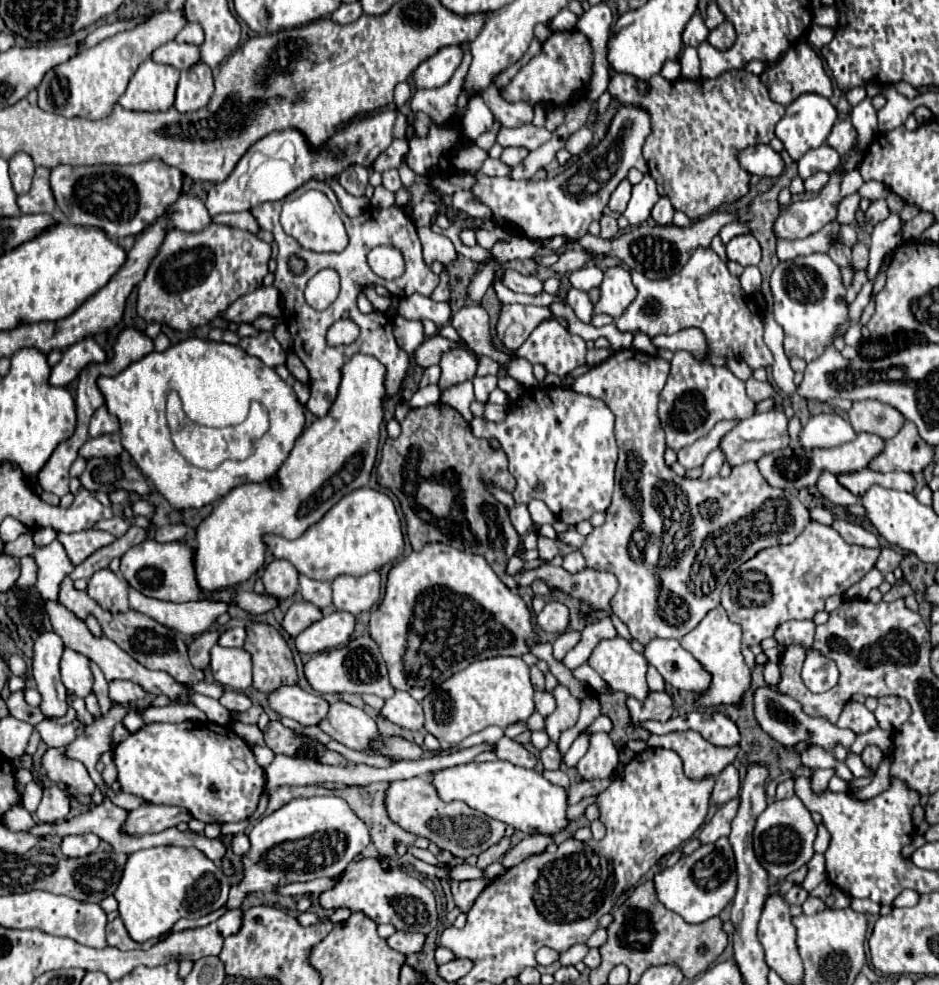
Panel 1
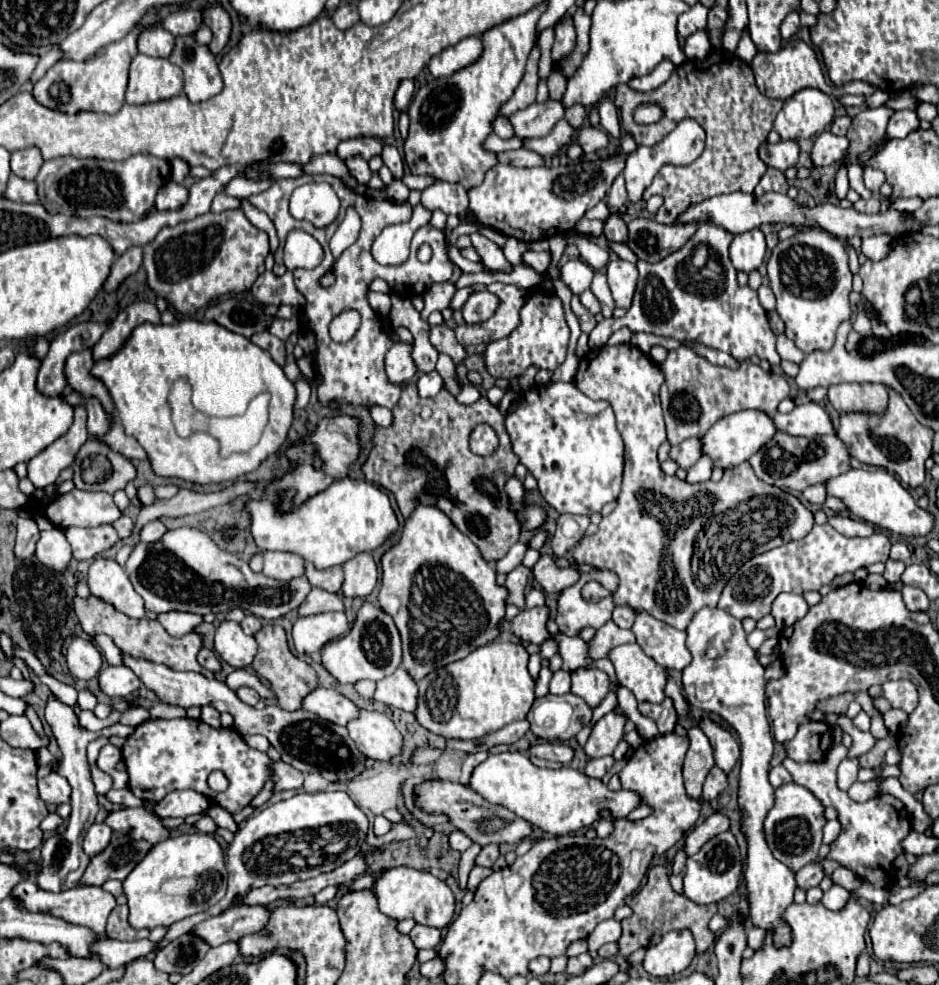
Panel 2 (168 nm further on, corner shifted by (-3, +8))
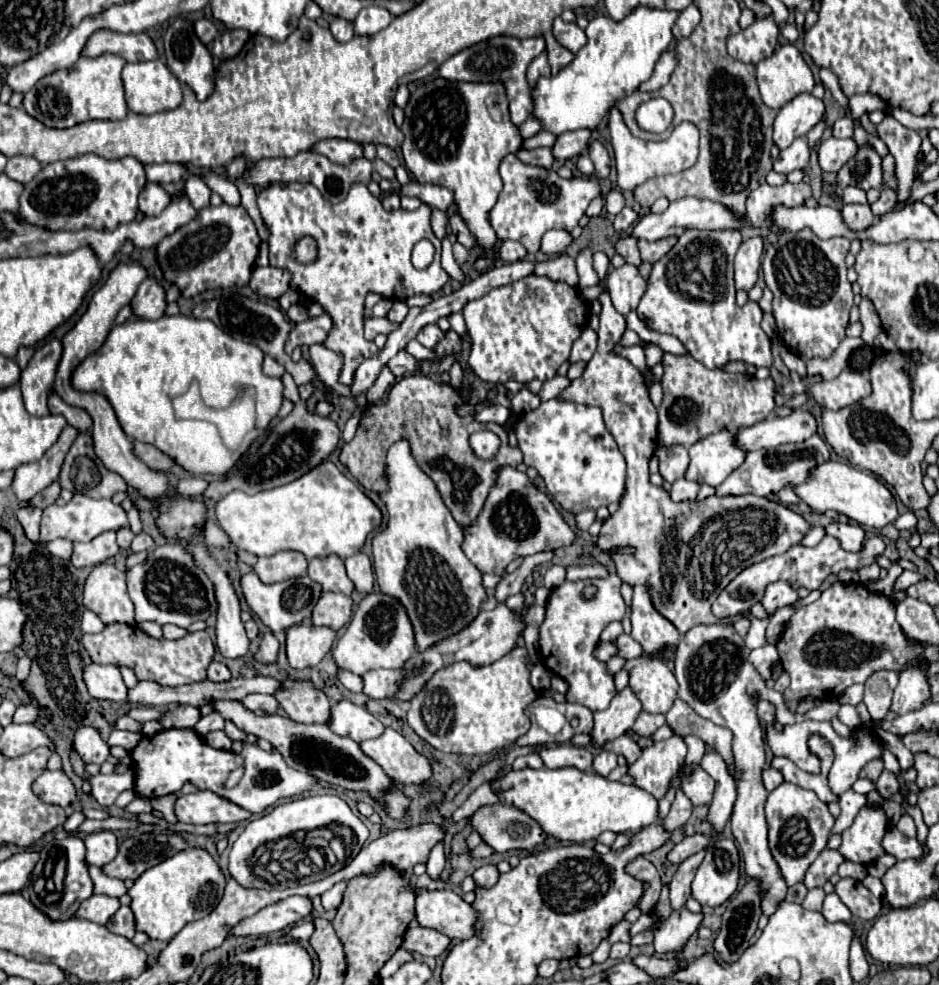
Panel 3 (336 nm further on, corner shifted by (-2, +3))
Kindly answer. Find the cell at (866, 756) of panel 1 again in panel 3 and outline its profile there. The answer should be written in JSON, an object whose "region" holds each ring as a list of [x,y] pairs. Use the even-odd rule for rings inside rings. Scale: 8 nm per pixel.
{"region":[[[871,760],[861,770],[861,778],[869,778],[871,782],[877,782],[877,778],[879,778],[881,772],[883,772],[883,762],[881,760]]]}

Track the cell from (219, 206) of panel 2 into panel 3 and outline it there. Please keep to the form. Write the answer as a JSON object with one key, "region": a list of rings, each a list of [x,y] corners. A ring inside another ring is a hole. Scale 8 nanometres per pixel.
{"region":[[[189,176],[185,178],[185,188],[183,188],[185,196],[189,198],[191,206],[195,210],[203,208],[203,206],[209,206],[209,196],[211,196],[211,190],[207,188],[207,184],[203,180],[197,180],[195,176]]]}

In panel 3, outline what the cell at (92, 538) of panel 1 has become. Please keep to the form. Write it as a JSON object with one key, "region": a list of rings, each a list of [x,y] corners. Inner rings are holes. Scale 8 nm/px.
{"region":[[[103,532],[91,542],[75,542],[71,562],[77,568],[83,568],[83,566],[91,568],[113,558],[117,552],[119,552],[119,546],[115,542],[115,532]]]}

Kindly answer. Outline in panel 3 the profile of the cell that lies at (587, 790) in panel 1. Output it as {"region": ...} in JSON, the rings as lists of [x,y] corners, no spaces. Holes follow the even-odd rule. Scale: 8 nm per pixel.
{"region":[[[601,750],[597,756],[595,756],[595,772],[601,774],[601,776],[609,776],[609,772],[617,766],[617,754],[613,752],[605,752]]]}

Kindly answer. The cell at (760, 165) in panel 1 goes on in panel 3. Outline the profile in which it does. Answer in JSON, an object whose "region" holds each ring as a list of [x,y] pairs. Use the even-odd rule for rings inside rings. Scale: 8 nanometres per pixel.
{"region":[[[795,138],[793,144],[785,150],[781,150],[779,158],[773,162],[775,172],[789,174],[793,170],[803,170],[809,164],[811,158],[811,148],[805,138]]]}

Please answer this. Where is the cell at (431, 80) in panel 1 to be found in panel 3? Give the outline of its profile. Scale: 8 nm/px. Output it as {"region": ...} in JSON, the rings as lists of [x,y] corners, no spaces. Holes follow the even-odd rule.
{"region":[[[495,36],[481,44],[461,50],[459,54],[451,56],[447,62],[441,64],[439,74],[445,80],[453,82],[497,82],[505,84],[505,96],[511,104],[511,122],[521,126],[527,120],[527,108],[531,108],[531,96],[527,96],[527,66],[539,52],[543,52],[545,40],[543,38],[527,38],[519,40],[513,36]]]}

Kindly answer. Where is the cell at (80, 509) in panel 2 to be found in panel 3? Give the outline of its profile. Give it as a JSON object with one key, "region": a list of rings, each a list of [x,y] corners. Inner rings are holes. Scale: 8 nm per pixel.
{"region":[[[75,494],[73,500],[65,506],[52,504],[43,510],[40,523],[40,542],[51,542],[55,538],[67,538],[73,542],[89,542],[95,536],[107,530],[119,530],[127,522],[127,514],[119,504],[113,504],[110,499],[93,500],[83,494]]]}

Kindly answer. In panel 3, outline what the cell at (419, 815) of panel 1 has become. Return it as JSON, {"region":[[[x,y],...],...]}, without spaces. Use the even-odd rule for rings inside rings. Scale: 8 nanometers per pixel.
{"region":[[[485,806],[473,814],[473,828],[495,852],[533,850],[543,844],[547,834],[543,828],[515,806]]]}

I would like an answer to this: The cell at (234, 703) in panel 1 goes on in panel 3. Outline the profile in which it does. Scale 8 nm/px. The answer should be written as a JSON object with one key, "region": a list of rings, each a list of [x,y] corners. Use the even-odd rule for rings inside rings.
{"region":[[[251,694],[243,698],[243,706],[249,708],[251,712],[255,710],[263,710],[265,714],[275,714],[279,710],[279,702],[275,696],[269,694]]]}

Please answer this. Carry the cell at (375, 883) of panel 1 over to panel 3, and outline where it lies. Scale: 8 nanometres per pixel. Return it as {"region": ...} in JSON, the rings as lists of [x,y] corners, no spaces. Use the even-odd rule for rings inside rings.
{"region":[[[417,888],[415,916],[421,926],[439,930],[453,940],[467,940],[475,934],[477,910],[453,890]]]}

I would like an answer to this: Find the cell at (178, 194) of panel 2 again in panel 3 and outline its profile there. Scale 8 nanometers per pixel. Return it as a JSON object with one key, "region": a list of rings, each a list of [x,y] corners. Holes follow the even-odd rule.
{"region":[[[147,184],[139,194],[139,210],[145,216],[159,216],[163,208],[167,208],[171,196],[159,184]]]}

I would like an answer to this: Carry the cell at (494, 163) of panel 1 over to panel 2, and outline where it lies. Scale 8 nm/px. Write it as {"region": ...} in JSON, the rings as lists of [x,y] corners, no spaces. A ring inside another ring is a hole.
{"region":[[[516,149],[516,151],[504,151],[498,153],[498,163],[508,163],[514,167],[540,167],[544,159],[538,153],[532,153],[528,149]]]}

